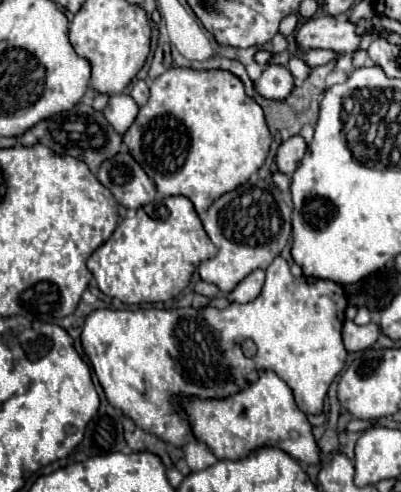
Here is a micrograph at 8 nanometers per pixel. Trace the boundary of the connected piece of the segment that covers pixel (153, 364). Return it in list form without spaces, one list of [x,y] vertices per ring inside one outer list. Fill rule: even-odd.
[[[275,257],[275,261],[267,267],[263,291],[251,303],[231,303],[225,309],[97,309],[83,325],[81,345],[109,403],[131,417],[137,427],[179,447],[195,437],[191,435],[189,421],[175,403],[177,393],[197,395],[201,399],[229,397],[243,389],[247,383],[255,381],[259,369],[275,371],[293,389],[299,409],[307,415],[319,415],[323,411],[327,389],[335,375],[343,369],[347,357],[341,341],[345,307],[347,297],[341,285],[315,277],[293,277],[287,269],[287,261],[283,257]],[[245,339],[253,339],[257,345],[253,359],[247,359],[241,353],[239,345]]]

